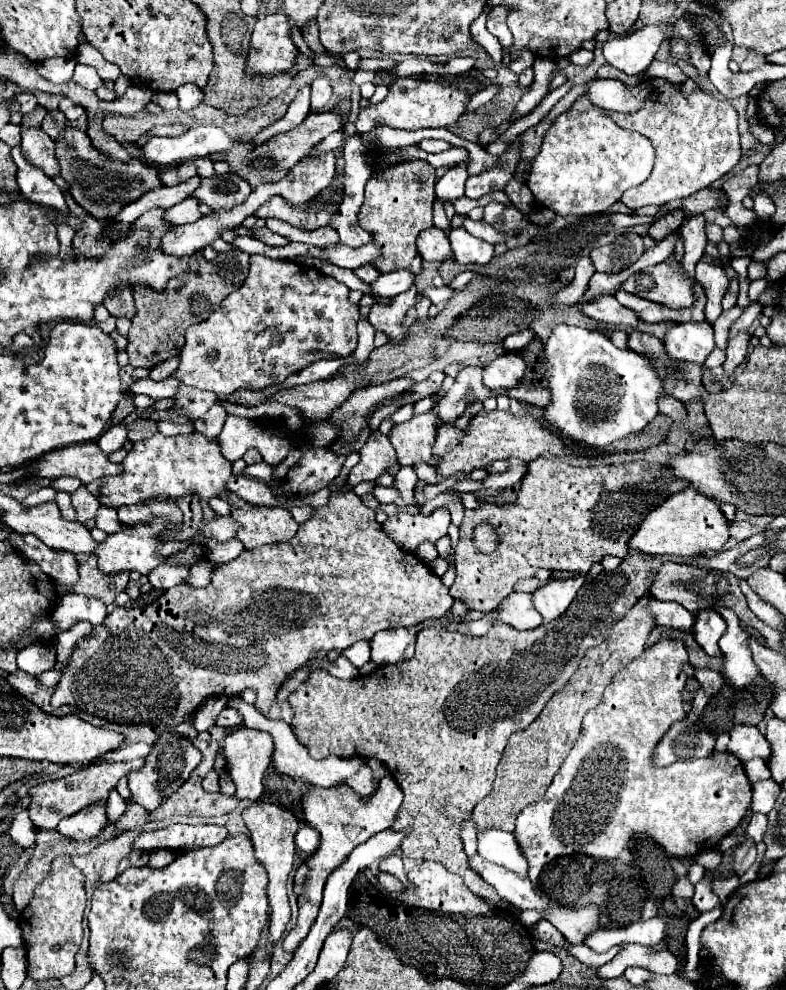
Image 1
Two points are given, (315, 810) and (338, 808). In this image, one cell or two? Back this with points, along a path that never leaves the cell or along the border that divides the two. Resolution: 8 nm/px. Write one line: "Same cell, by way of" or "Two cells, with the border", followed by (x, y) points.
Same cell, by way of (331, 811)

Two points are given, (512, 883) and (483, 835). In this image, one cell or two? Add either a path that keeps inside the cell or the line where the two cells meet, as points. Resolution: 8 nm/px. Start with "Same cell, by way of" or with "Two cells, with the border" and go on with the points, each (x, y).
Two cells, with the border (478, 853), (490, 862), (501, 864), (517, 872), (521, 877), (527, 877)

